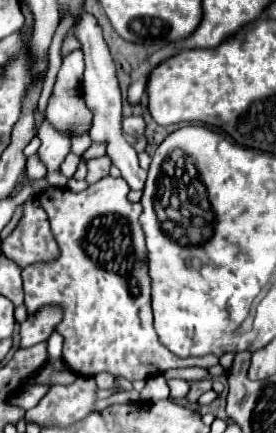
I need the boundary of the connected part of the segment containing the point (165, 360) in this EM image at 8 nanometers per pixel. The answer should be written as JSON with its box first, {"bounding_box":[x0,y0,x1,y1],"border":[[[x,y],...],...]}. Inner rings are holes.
{"bounding_box":[23,177,219,381],"border":[[[103,177],[99,179],[97,183],[89,185],[89,189],[81,191],[81,193],[73,193],[71,189],[57,189],[57,187],[51,187],[47,191],[43,191],[39,195],[41,199],[41,205],[43,209],[47,211],[49,215],[49,221],[51,221],[51,231],[55,235],[55,241],[59,245],[59,257],[53,259],[51,263],[45,263],[45,265],[31,265],[31,267],[25,267],[23,269],[23,287],[25,287],[25,305],[27,305],[27,311],[29,313],[35,313],[41,305],[47,305],[47,303],[55,303],[55,305],[61,305],[65,315],[63,315],[63,321],[59,323],[57,331],[63,335],[63,361],[67,363],[67,367],[71,367],[75,373],[79,375],[91,375],[95,377],[97,373],[101,371],[107,371],[111,375],[121,375],[129,381],[137,381],[137,379],[145,379],[147,375],[153,375],[153,373],[165,373],[167,369],[173,369],[173,367],[187,367],[187,365],[199,365],[199,367],[211,367],[211,365],[217,365],[219,363],[219,357],[217,355],[203,355],[203,357],[189,357],[189,359],[181,359],[181,357],[175,357],[163,343],[159,343],[159,337],[155,335],[155,327],[153,327],[153,313],[151,313],[151,279],[147,275],[147,257],[139,261],[139,243],[145,243],[145,235],[143,235],[143,229],[141,229],[141,223],[139,223],[139,215],[141,215],[141,203],[131,203],[127,199],[127,193],[129,193],[129,185],[123,177]]]}

